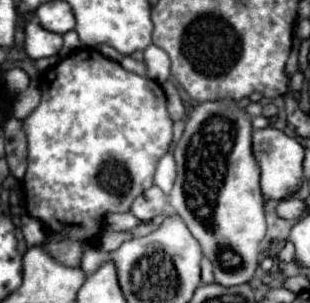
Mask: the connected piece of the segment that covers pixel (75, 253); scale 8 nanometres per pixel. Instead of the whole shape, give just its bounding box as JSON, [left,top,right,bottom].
[24,48,172,268]

